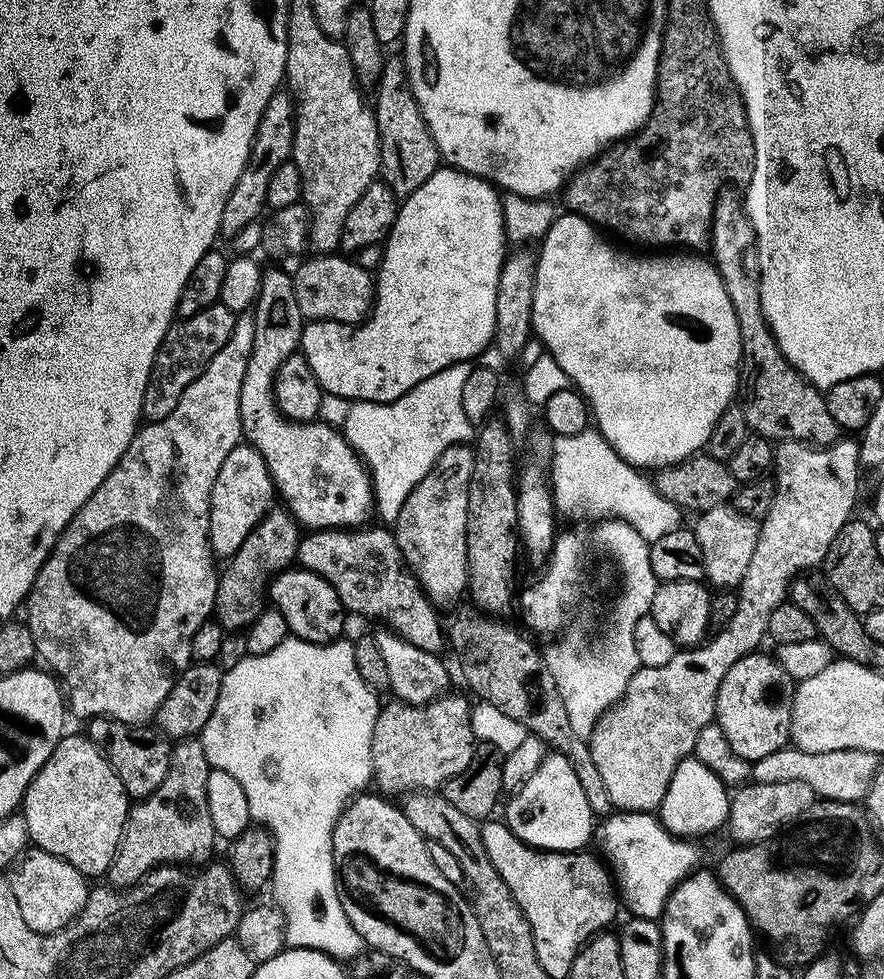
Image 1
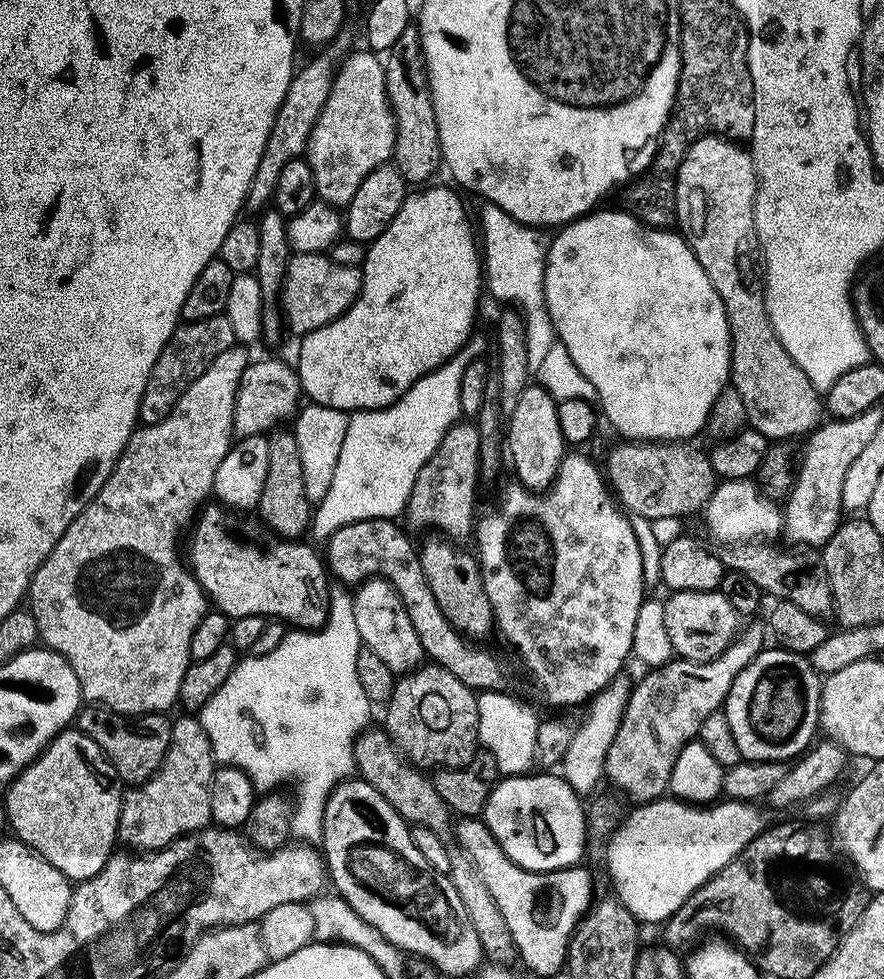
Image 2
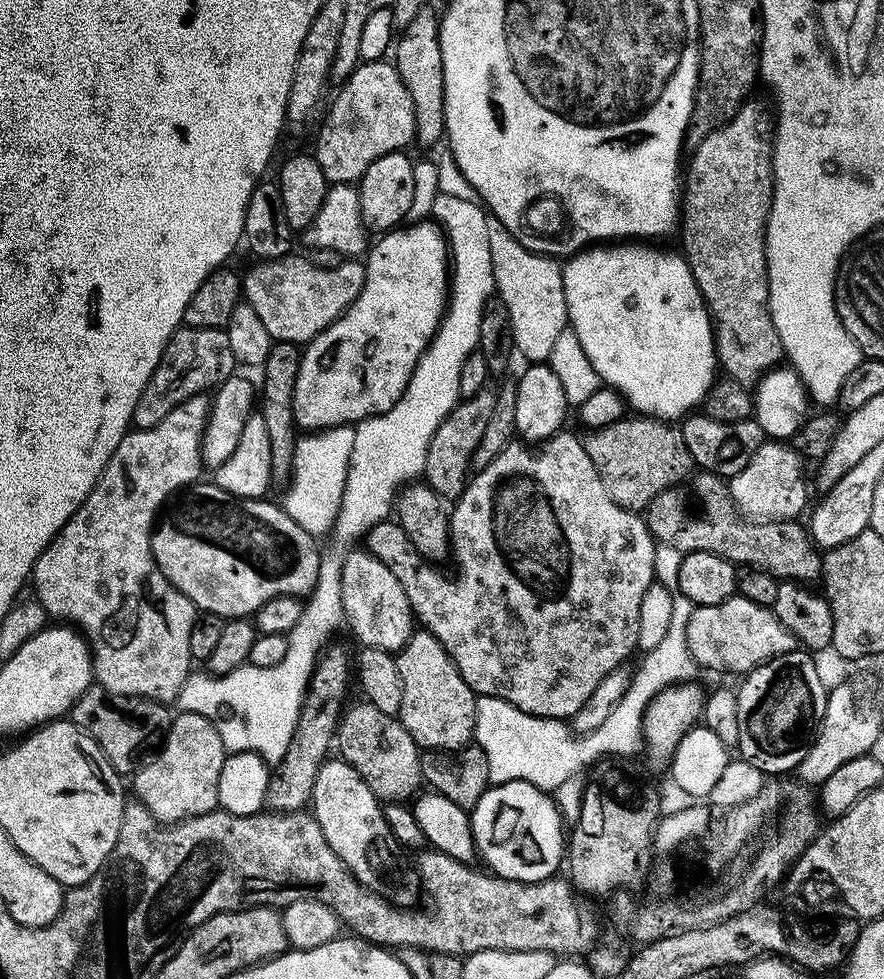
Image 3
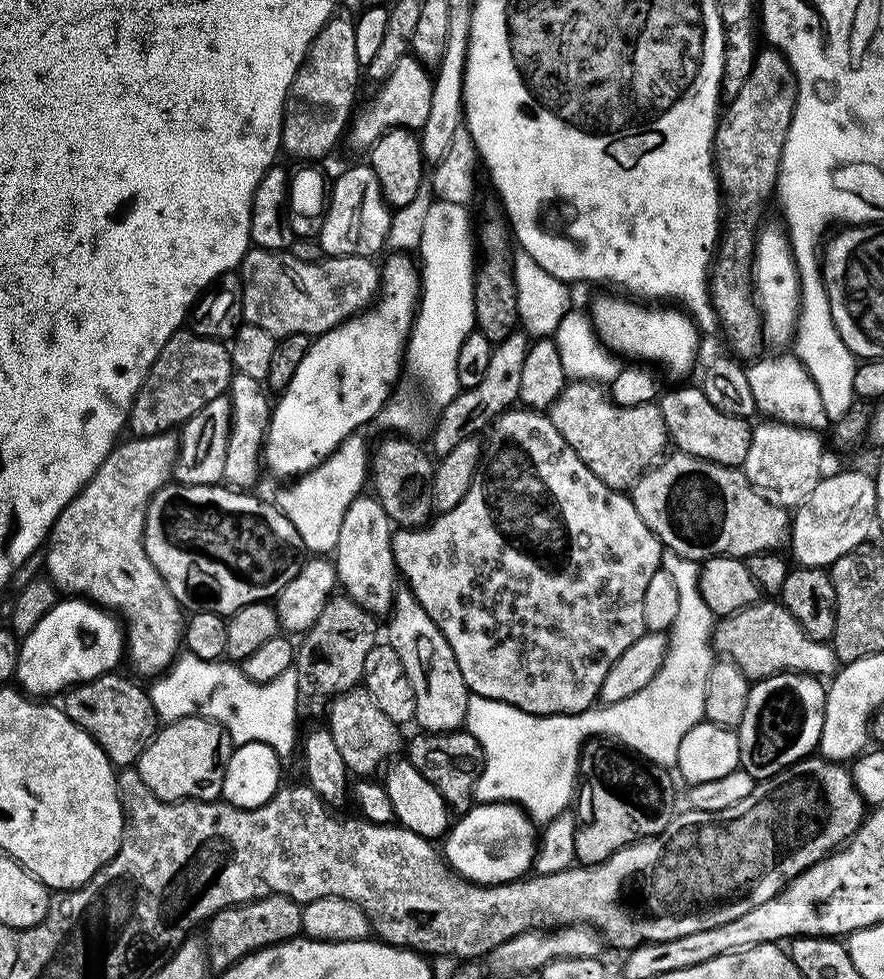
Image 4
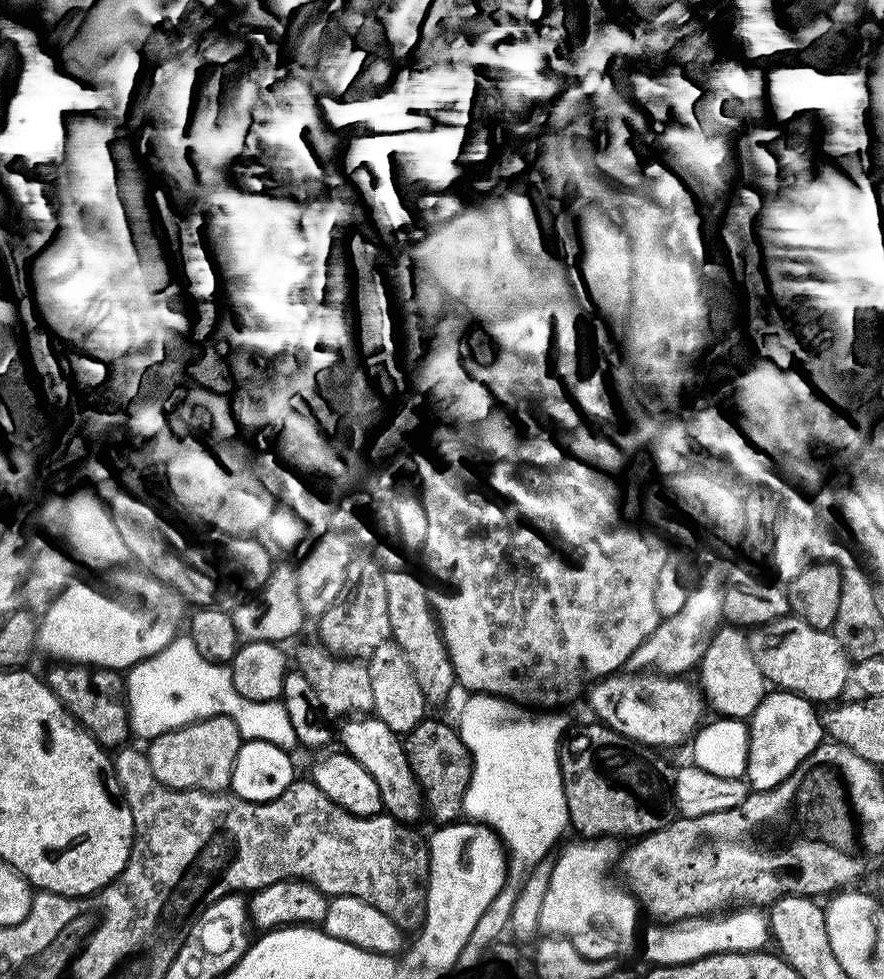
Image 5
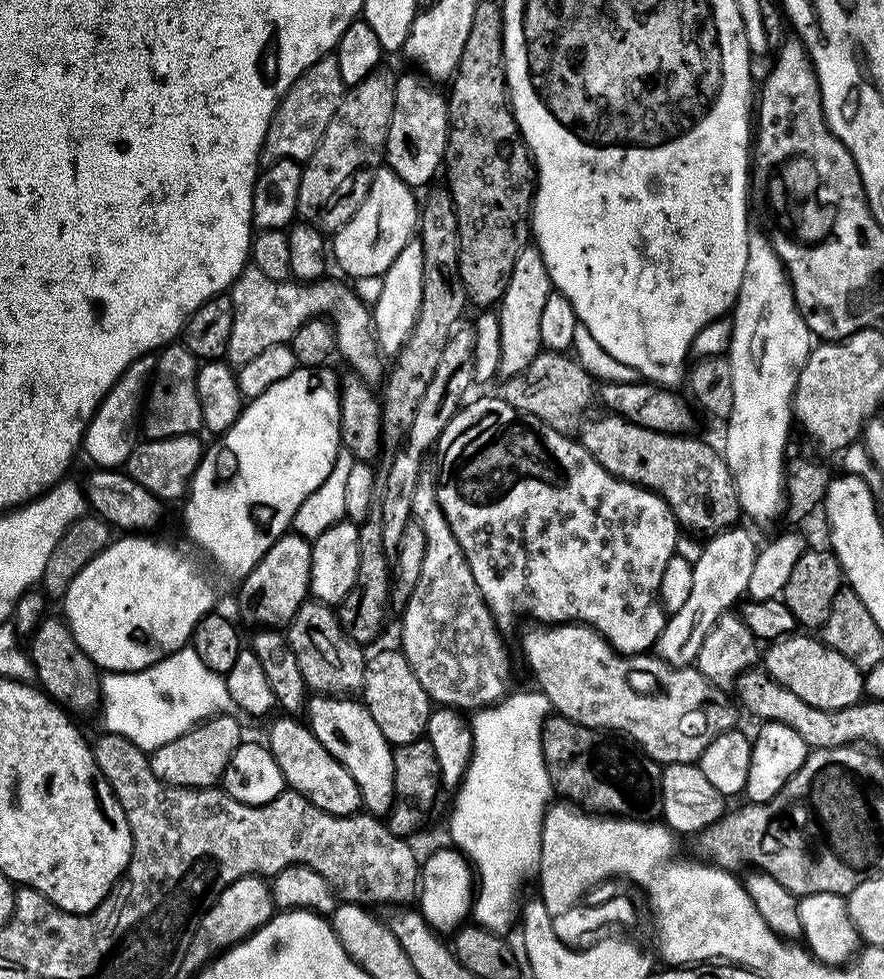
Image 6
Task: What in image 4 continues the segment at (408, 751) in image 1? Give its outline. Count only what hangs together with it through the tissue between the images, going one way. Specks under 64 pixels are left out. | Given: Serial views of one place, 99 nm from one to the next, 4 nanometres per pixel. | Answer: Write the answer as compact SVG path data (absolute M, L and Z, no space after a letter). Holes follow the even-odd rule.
M407 586L397 587L388 622L386 643L392 647L394 654L398 654L398 658L402 658L406 678L410 678L410 686L414 686L415 727L425 732L463 729L468 719L470 693L462 678L462 670L458 670L458 661L454 658L454 650L450 650L450 642L446 642L442 630L434 626L430 614L422 610L422 602L414 598Z

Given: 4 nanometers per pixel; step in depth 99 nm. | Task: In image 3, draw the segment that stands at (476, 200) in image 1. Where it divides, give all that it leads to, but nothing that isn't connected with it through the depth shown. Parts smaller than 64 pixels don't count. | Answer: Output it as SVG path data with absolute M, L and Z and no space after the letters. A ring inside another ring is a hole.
M408 222L377 240L380 241L367 249L364 288L356 301L303 349L293 394L295 420L301 429L319 430L359 422L393 408L406 390L420 355L440 329L450 295L450 253L443 231L432 222Z

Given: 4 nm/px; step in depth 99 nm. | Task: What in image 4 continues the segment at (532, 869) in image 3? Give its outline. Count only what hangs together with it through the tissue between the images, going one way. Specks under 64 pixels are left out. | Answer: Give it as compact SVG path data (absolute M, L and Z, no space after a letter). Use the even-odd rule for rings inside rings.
M480 802L457 820L442 840L442 855L456 875L470 884L485 886L511 884L529 875L536 859L538 828L519 804Z

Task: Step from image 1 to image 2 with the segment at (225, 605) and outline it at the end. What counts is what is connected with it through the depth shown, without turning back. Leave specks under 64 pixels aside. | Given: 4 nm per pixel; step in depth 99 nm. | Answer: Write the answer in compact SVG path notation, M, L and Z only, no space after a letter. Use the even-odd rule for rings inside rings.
M276 428L268 435L268 470L256 510L267 529L284 539L301 539L311 527L312 502L305 494L302 462L296 438L291 429Z

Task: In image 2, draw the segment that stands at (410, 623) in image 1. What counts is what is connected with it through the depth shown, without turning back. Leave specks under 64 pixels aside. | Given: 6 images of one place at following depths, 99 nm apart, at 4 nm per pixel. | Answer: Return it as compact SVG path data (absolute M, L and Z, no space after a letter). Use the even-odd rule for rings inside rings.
M392 518L359 520L358 522L350 522L337 530L334 535L327 537L328 556L326 552L326 564L330 569L331 575L335 579L337 576L340 579L337 581L344 586L359 586L373 578L388 580L390 586L394 586L394 590L398 590L398 594L410 614L410 622L414 626L414 630L418 630L418 638L420 639L423 655L431 663L438 665L439 668L450 670L450 674L454 674L454 678L462 681L467 688L479 690L480 692L495 692L503 689L505 687L503 662L490 649L479 648L476 645L479 643L473 642L469 637L462 635L446 618L446 614L442 614L438 602L434 602L434 594L430 594L430 586L426 582L426 574L422 574L422 566L420 565L417 549L414 544L408 541L407 534L396 523L397 521Z

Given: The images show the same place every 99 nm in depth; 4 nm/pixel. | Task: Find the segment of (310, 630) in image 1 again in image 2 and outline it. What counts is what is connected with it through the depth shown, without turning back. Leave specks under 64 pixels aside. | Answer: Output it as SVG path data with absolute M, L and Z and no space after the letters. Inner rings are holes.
M212 502L201 507L198 519L191 525L192 545L189 546L188 552L186 548L186 560L192 575L204 589L205 597L209 601L212 599L216 603L213 605L230 618L260 615L287 622L300 630L323 628L328 620L332 594L330 583L328 584L330 572L321 553L319 556L310 545L299 539L284 539L276 532L266 530L259 519L251 520L248 516L250 515Z

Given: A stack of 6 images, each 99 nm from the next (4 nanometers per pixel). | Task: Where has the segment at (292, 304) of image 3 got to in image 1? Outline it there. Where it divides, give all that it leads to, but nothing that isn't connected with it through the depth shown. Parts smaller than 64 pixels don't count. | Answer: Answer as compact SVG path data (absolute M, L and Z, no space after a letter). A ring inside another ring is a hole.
M316 254L292 276L294 298L298 298L298 310L302 310L305 321L336 320L339 324L358 324L369 315L374 303L374 276L360 264L348 264L344 254Z

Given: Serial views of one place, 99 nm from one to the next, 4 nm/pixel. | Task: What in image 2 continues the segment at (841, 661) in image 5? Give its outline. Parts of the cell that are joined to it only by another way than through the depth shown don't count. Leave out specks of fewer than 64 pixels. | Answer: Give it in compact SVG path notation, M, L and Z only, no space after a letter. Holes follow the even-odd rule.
M682 590L671 593L664 600L666 610L666 631L670 637L670 646L679 659L690 662L710 662L718 658L736 639L742 628L742 616L735 612L730 598L720 590L699 592Z

